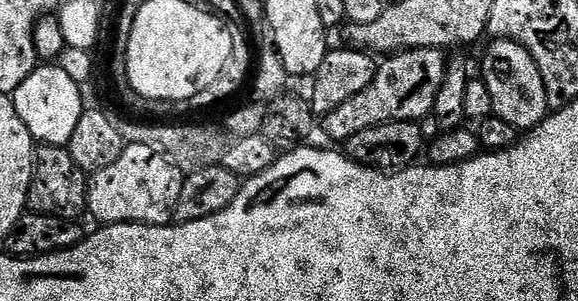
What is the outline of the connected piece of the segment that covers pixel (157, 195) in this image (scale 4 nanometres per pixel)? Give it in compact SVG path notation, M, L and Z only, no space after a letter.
M128 143L113 165L105 165L105 169L88 178L86 214L92 215L99 225L147 223L162 227L172 222L180 182L180 172L162 151L154 151L149 145Z

